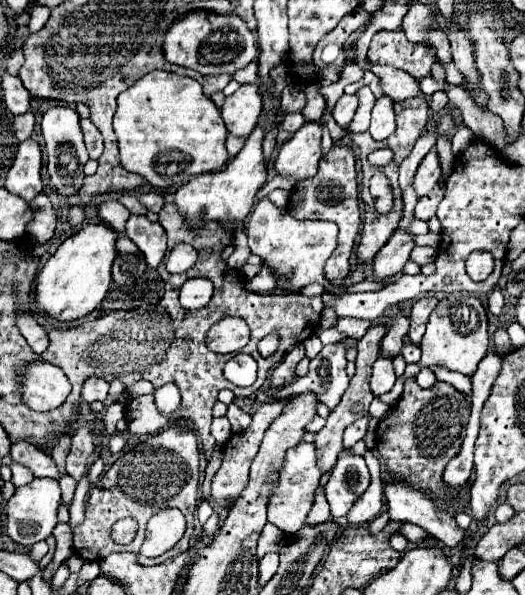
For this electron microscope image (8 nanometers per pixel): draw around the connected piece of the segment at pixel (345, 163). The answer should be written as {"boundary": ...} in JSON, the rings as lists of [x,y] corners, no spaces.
{"boundary":[[[333,144],[333,148],[321,158],[319,172],[313,178],[299,182],[291,190],[287,212],[297,220],[333,220],[339,226],[339,244],[327,264],[323,266],[325,278],[329,282],[341,282],[349,276],[349,256],[355,244],[355,236],[359,232],[361,214],[359,214],[359,198],[357,198],[357,180],[355,180],[355,154],[349,146]]]}

